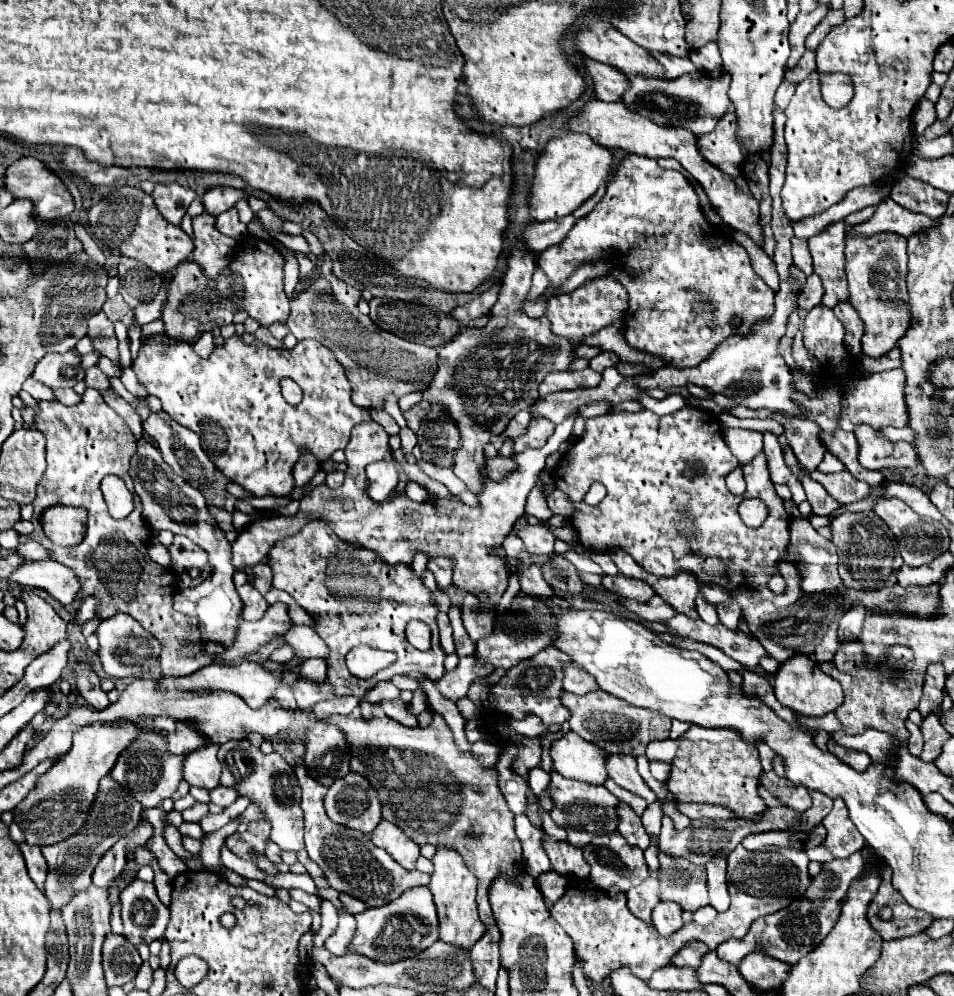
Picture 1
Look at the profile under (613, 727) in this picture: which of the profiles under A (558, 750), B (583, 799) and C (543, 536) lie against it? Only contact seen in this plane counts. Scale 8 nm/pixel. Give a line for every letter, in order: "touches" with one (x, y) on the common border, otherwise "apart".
A: touches (588, 740)
B: apart
C: apart

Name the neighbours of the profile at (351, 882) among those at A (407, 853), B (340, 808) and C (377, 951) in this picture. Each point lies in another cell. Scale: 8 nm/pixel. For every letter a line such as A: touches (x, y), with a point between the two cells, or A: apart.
A: touches (389, 854)
B: touches (338, 822)
C: touches (398, 896)

